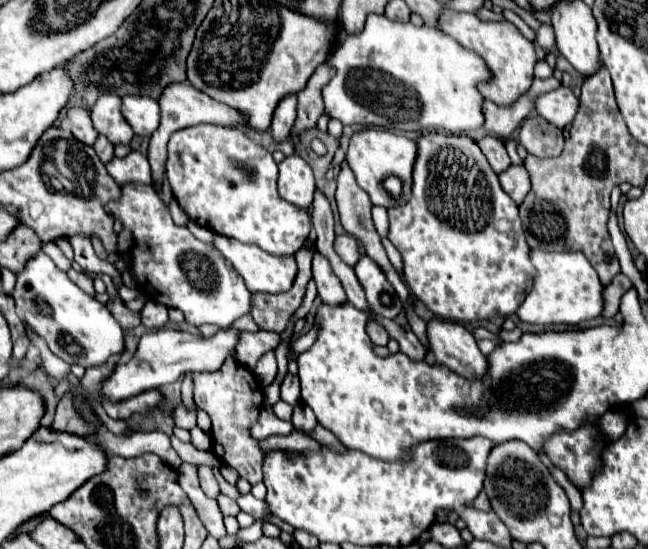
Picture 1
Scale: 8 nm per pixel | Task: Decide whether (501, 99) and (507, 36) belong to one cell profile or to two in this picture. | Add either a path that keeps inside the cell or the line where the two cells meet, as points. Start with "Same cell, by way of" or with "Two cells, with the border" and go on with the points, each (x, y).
Same cell, by way of (515, 56)

